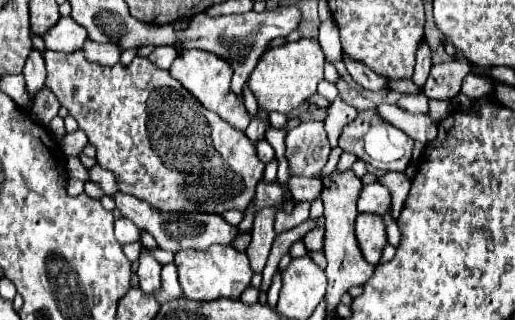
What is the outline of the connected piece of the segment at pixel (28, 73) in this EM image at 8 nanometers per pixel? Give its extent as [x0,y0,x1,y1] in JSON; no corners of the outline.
[24,49,46,99]

